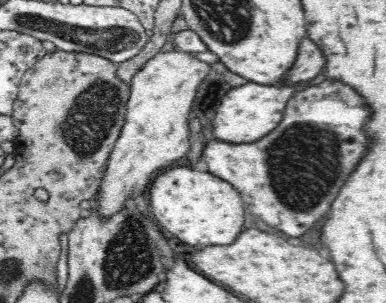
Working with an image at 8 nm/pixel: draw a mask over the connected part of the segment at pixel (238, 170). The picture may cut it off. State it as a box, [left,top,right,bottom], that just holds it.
[202,80,370,238]

